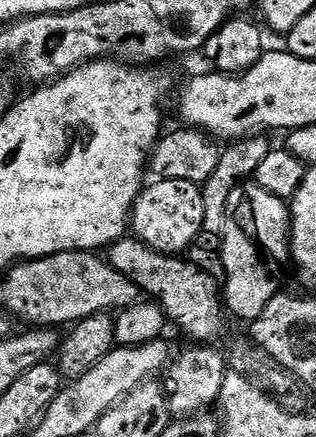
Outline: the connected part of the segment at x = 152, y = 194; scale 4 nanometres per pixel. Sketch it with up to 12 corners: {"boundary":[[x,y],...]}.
{"boundary":[[155,179],[134,206],[132,232],[182,254],[204,222],[199,185]]}

